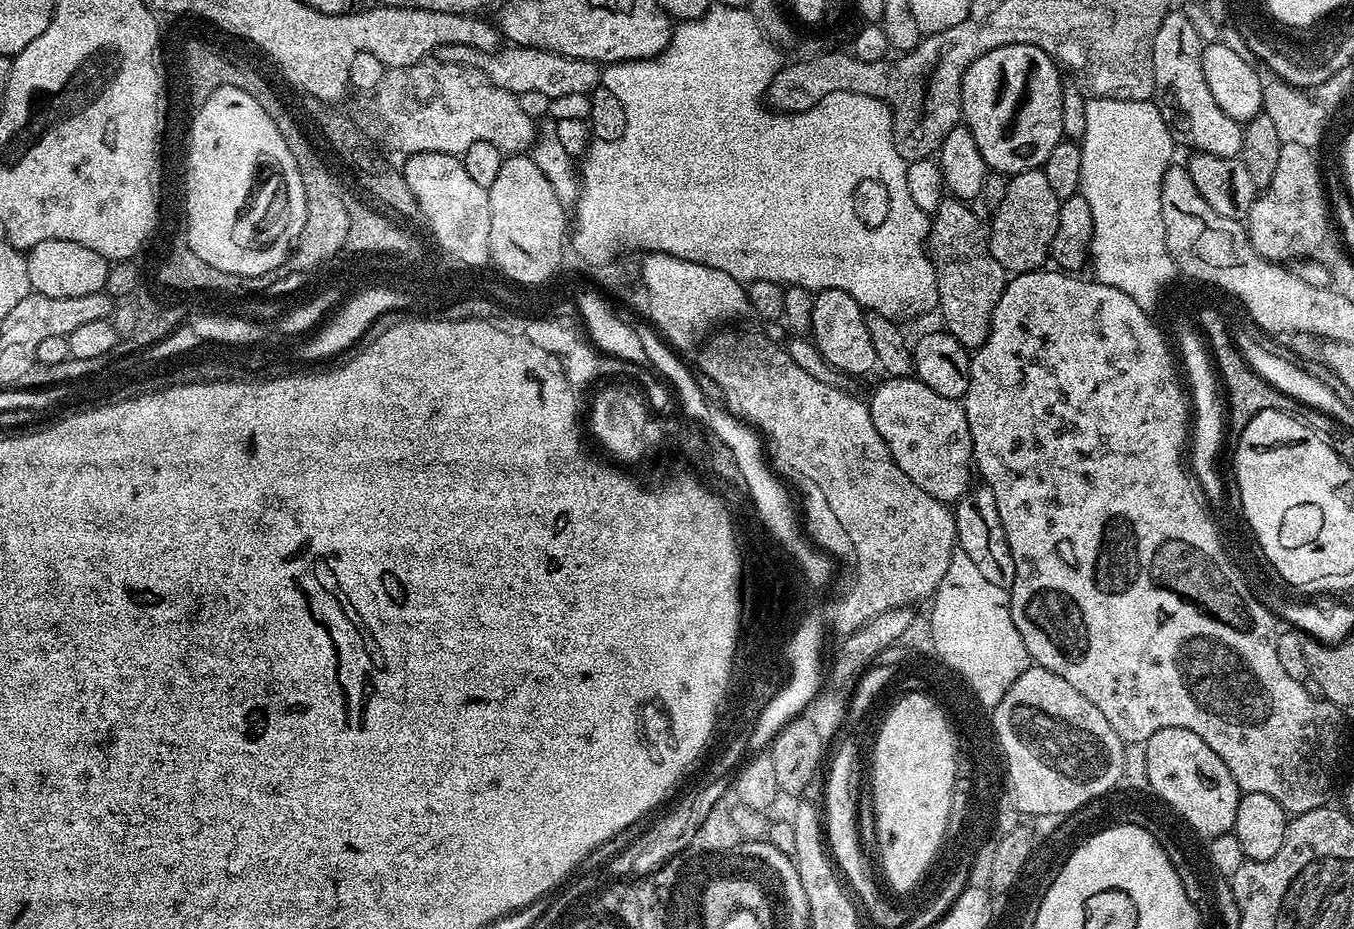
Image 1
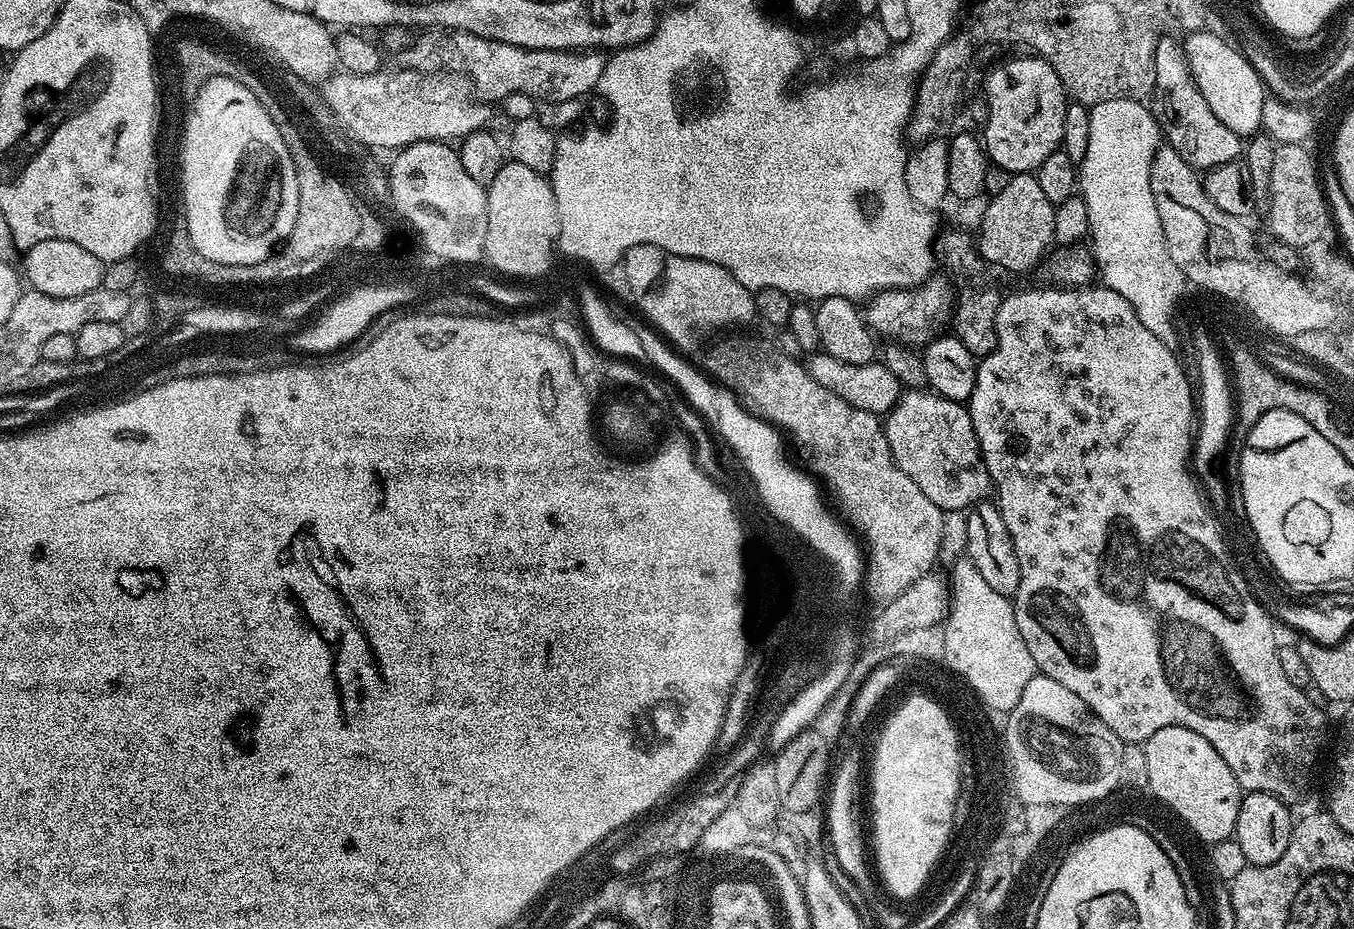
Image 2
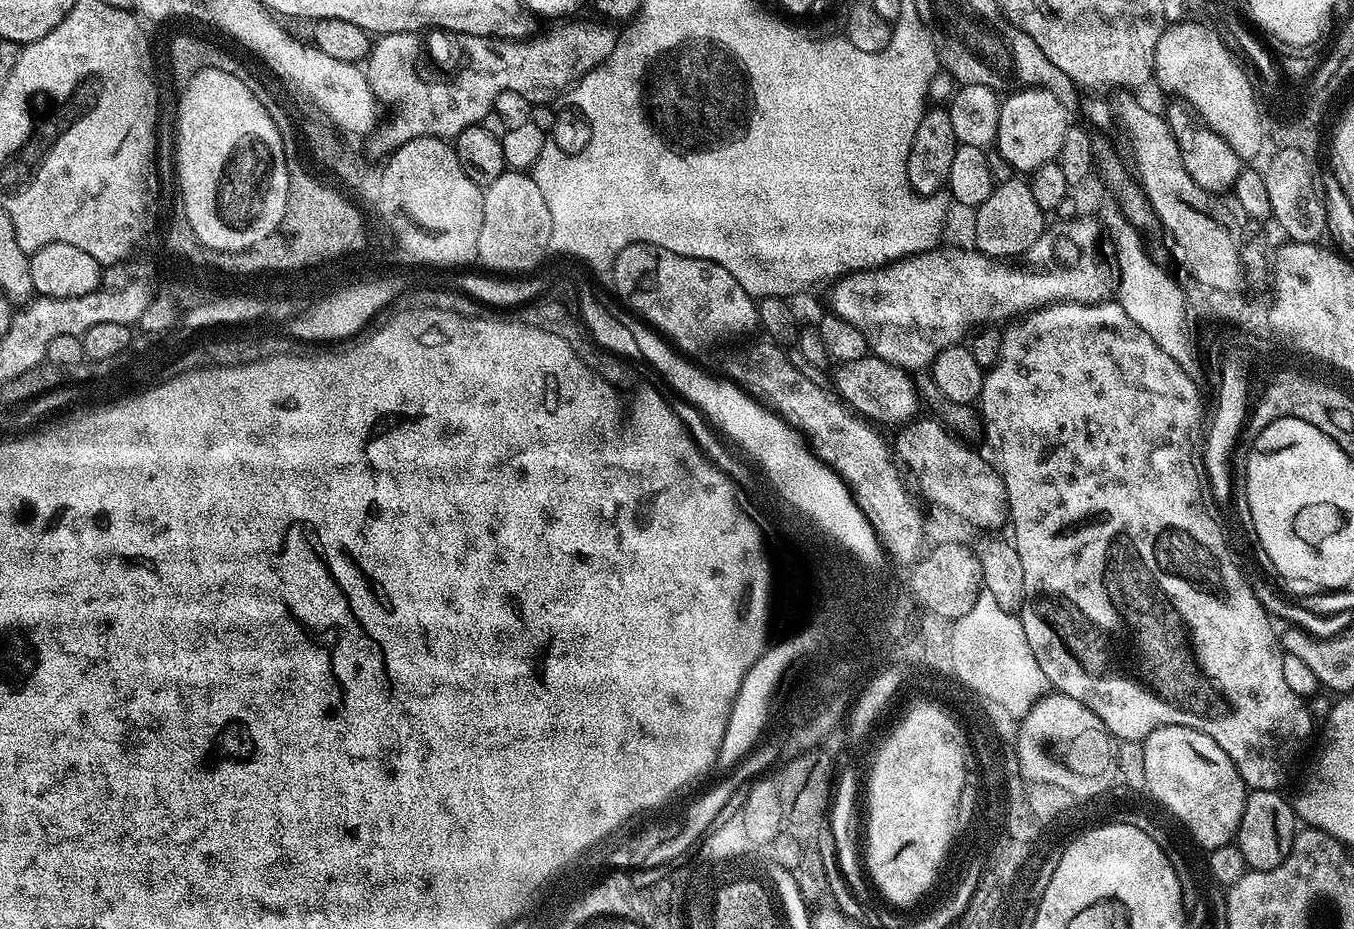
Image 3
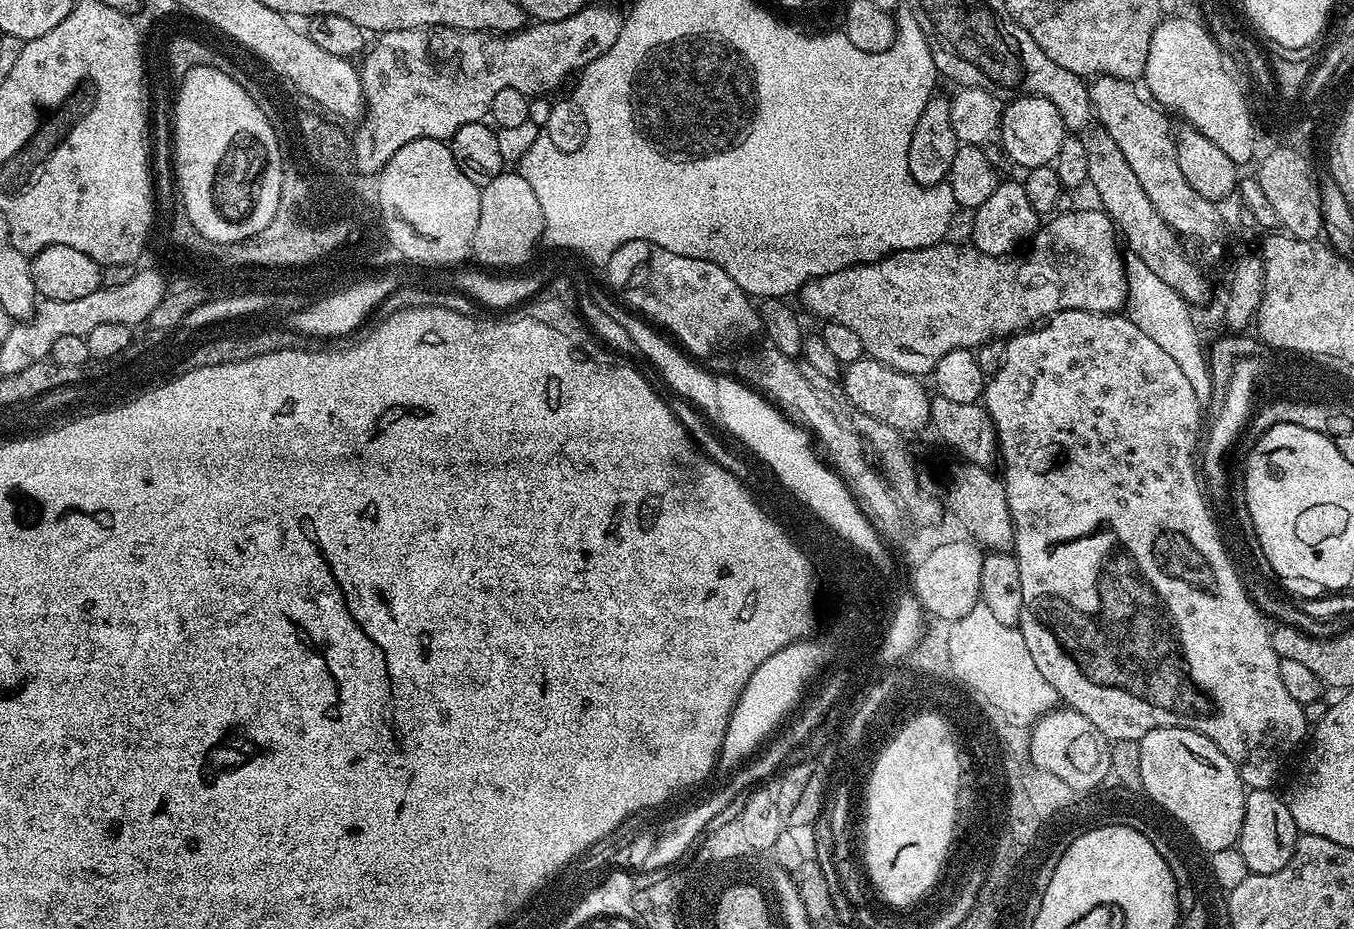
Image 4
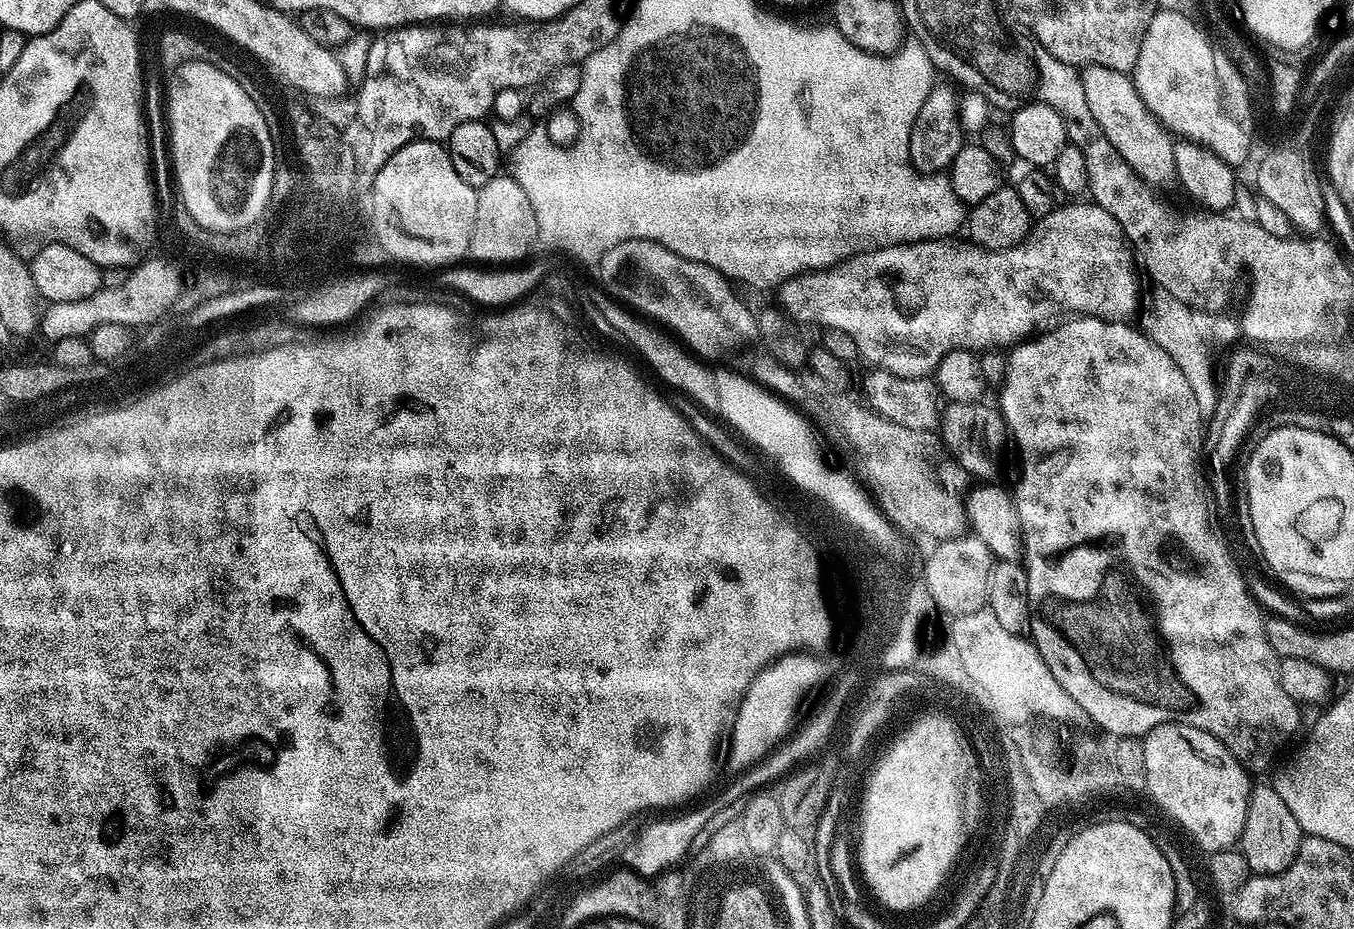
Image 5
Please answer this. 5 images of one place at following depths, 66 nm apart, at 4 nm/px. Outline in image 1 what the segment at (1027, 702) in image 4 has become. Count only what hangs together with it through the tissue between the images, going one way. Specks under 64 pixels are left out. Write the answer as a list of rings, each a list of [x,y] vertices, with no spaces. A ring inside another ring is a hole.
[[[959,550],[953,552],[950,566],[946,566],[944,581],[948,584],[960,582],[960,598],[956,594],[951,597],[944,594],[940,598],[939,650],[944,652],[944,660],[948,660],[948,664],[956,664],[956,668],[960,668],[960,672],[964,672],[964,676],[968,676],[968,680],[976,684],[976,692],[980,692],[980,696],[988,700],[988,707],[993,709],[1006,694],[1006,690],[1010,690],[1010,686],[1029,668],[1029,666],[1004,666],[1004,660],[1016,660],[1016,656],[1022,656],[1022,650],[1028,650],[1026,642],[1018,642],[1018,638],[1024,636],[1018,634],[1018,626],[1014,626],[1009,589],[994,586],[994,582],[990,582],[978,571],[978,566],[974,566],[973,560]]]

